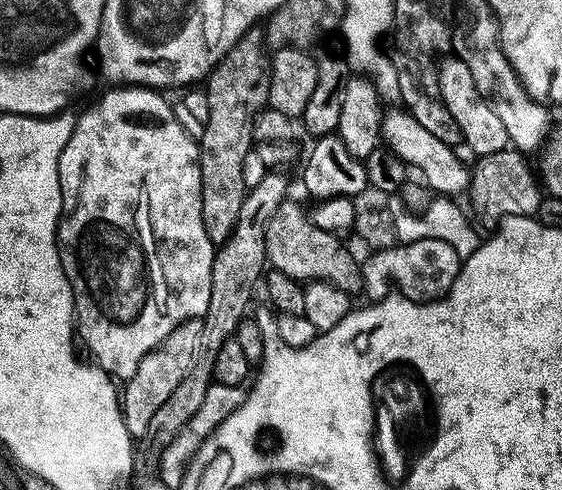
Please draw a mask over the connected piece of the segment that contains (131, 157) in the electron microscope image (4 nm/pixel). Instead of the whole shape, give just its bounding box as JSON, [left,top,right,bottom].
[58,85,214,381]

